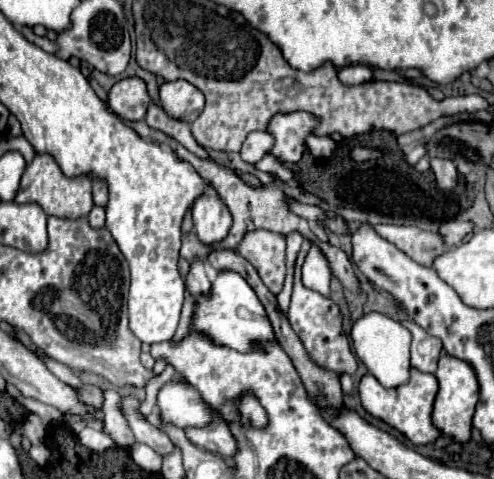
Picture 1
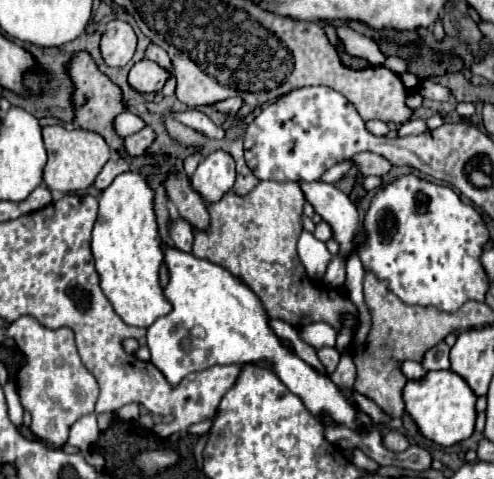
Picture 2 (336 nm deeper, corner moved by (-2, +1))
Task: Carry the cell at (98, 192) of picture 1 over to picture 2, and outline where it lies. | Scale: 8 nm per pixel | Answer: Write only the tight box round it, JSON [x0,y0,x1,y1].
[124,126,156,160]

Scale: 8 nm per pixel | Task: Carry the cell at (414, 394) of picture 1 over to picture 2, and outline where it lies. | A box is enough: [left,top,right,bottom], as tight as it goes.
[404,370,476,446]

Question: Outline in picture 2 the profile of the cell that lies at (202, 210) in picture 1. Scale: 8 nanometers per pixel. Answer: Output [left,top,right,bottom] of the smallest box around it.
[190,150,236,202]

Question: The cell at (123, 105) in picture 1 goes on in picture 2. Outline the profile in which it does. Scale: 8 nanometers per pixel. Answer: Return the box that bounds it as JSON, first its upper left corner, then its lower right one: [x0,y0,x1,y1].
[128,58,172,94]

